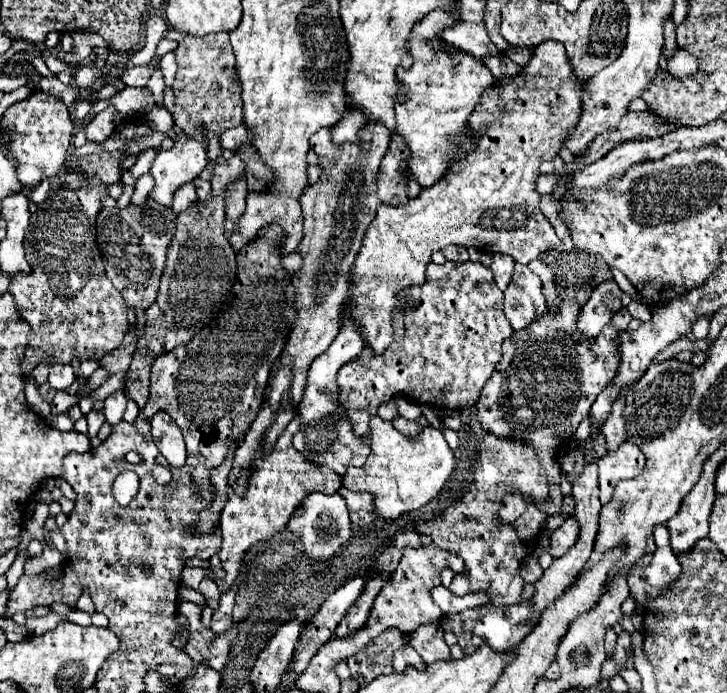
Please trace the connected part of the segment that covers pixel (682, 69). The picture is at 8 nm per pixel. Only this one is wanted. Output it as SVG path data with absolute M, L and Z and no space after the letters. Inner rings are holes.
M676 49L672 59L668 59L668 71L676 77L694 75L698 71L698 59L690 55L686 49Z

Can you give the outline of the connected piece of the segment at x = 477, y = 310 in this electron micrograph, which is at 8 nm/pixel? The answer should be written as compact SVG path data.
M446 261L444 265L434 265L434 263L430 263L428 269L426 269L426 281L424 281L424 285L412 287L410 297L404 301L404 305L402 305L398 311L394 311L394 341L392 341L390 347L384 351L384 355L374 357L370 349L364 349L362 355L358 355L358 359L346 363L346 365L342 367L342 371L338 373L338 379L336 379L338 393L340 393L340 395L338 395L338 401L340 401L340 405L346 409L346 415L348 415L348 419L350 419L350 423L352 423L354 433L356 433L358 437L364 437L364 435L368 433L368 421L370 421L370 417L376 415L376 411L378 411L378 407L380 407L382 403L386 403L386 401L390 401L390 399L394 399L394 397L406 397L406 399L410 399L410 401L414 401L414 403L420 403L420 405L442 407L442 409L452 409L452 411L462 411L462 409L472 407L472 405L476 403L476 399L480 397L480 391L482 391L484 383L488 381L488 377L492 375L496 363L498 363L500 357L502 357L500 347L502 347L504 339L510 339L510 337L512 337L512 327L510 327L510 323L508 323L508 319L504 317L504 311L502 311L502 305L504 305L502 299L504 299L504 295L502 295L502 291L496 287L496 283L494 283L494 279L492 279L492 271L490 271L488 267L484 267L482 263L472 263L472 261L466 261L466 263L452 263L452 261Z

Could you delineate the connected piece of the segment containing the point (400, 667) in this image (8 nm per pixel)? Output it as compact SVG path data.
M412 645L400 647L400 651L396 651L396 655L394 655L394 671L404 673L406 667L414 667L420 671L426 667L426 663L420 659L420 655L416 653L416 649Z

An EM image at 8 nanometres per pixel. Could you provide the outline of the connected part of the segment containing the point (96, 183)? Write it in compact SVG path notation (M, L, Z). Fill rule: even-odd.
M82 173L82 177L88 181L86 187L82 187L82 189L60 187L54 193L50 193L50 197L36 207L36 211L32 213L26 237L24 237L26 259L28 259L28 265L32 271L26 275L16 275L16 279L10 281L8 291L16 301L18 315L32 329L32 335L28 337L28 345L24 351L24 359L20 363L24 377L42 363L72 365L74 359L98 361L98 359L102 359L104 353L118 349L128 331L124 299L122 299L120 291L116 291L116 287L104 275L102 255L96 245L96 217L102 209L100 201L108 195L108 185L104 185L100 179L86 175L86 173Z

